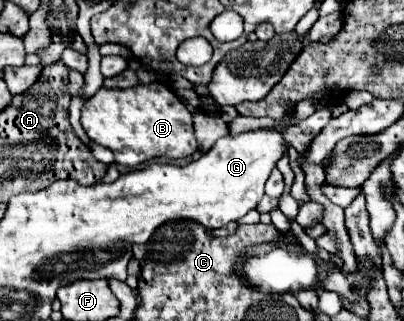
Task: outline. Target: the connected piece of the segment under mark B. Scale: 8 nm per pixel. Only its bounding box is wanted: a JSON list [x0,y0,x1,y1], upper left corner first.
[81,82,197,168]

